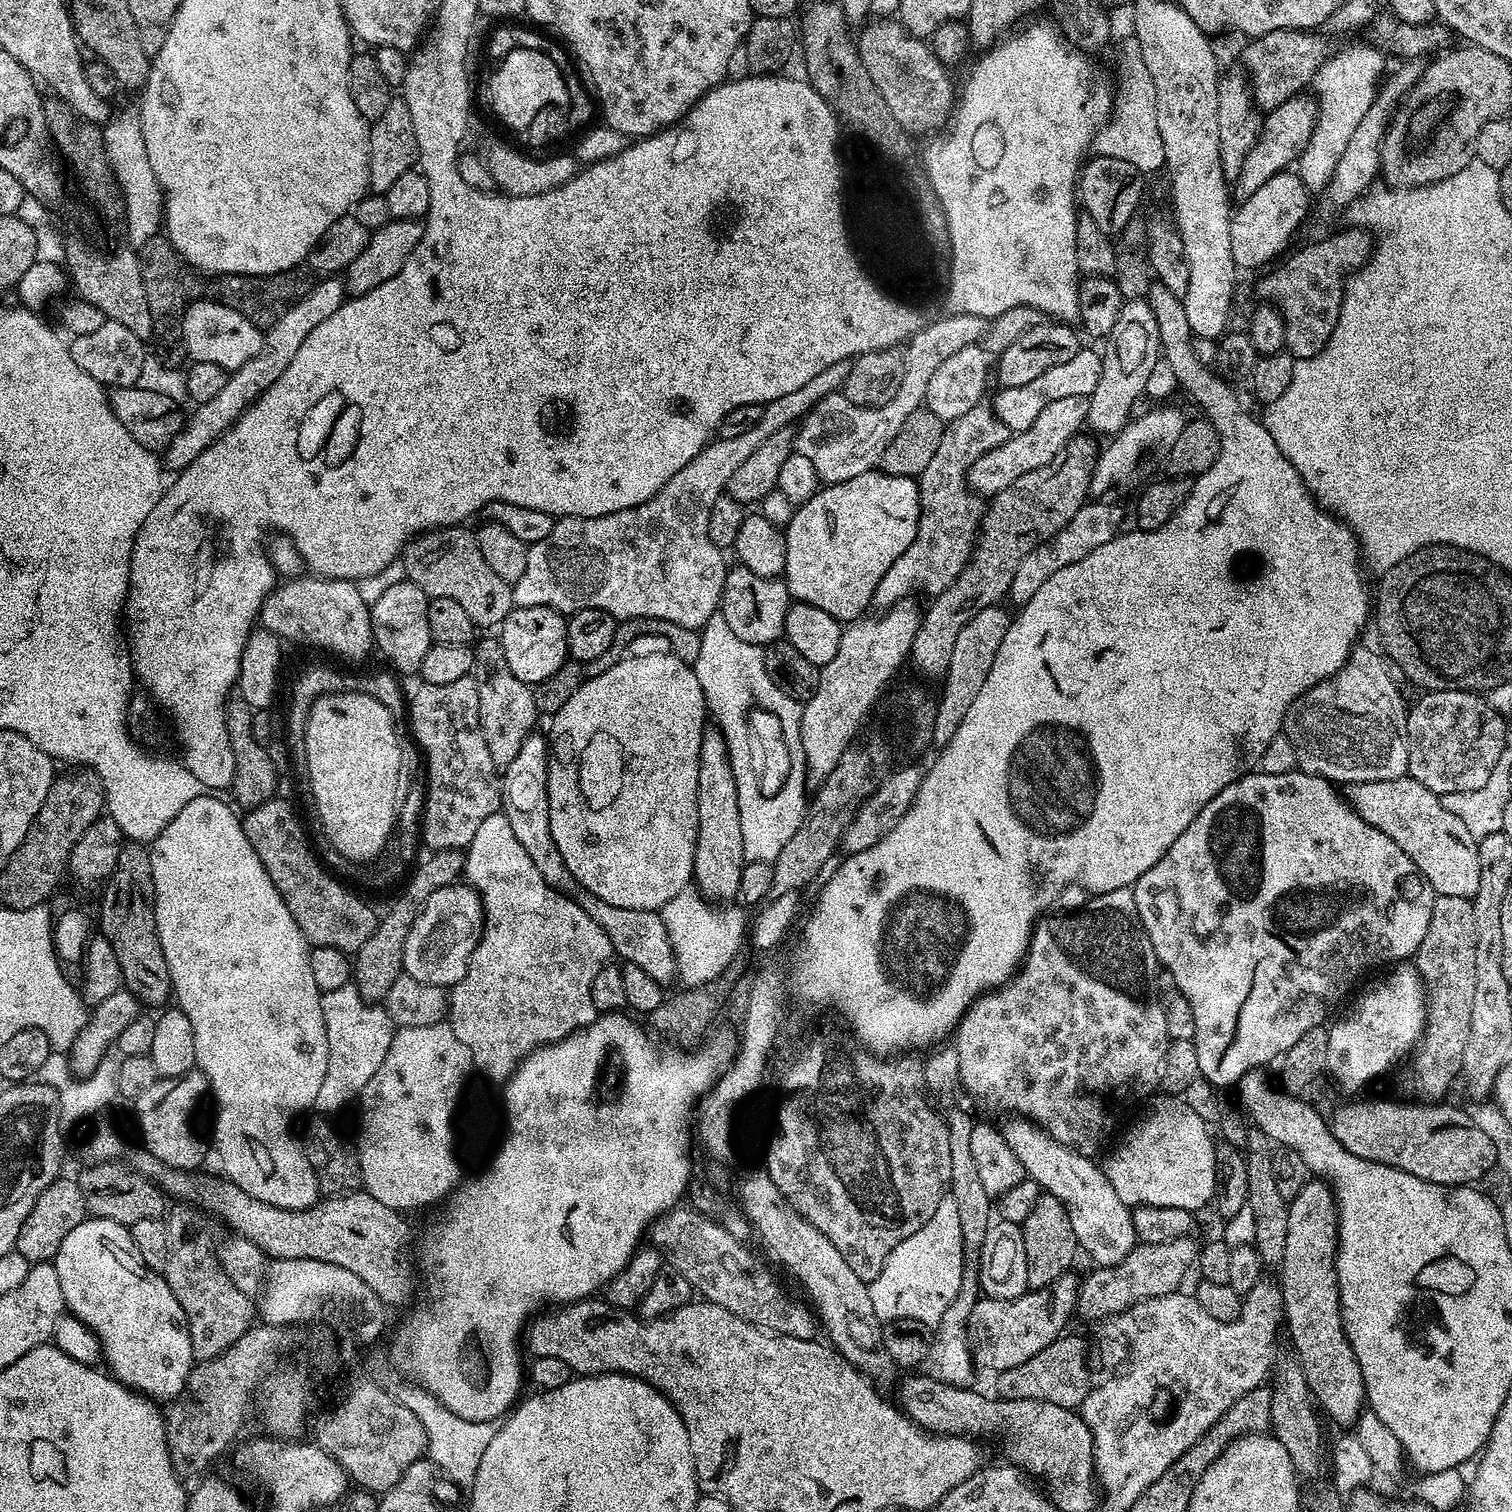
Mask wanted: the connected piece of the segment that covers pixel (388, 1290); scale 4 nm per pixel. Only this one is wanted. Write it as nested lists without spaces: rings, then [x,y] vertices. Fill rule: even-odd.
[[[146,1151],[137,1152],[136,1157],[131,1157],[132,1167],[151,1180],[161,1192],[171,1199],[173,1196],[176,1202],[187,1202],[211,1214],[225,1225],[228,1223],[235,1235],[254,1242],[268,1258],[310,1258],[330,1262],[334,1266],[342,1266],[342,1270],[350,1270],[350,1274],[358,1274],[358,1278],[374,1290],[385,1306],[413,1303],[412,1295],[415,1292],[417,1295],[418,1280],[416,1284],[412,1277],[412,1256],[408,1253],[412,1236],[408,1233],[408,1224],[401,1213],[378,1202],[378,1198],[369,1192],[353,1190],[332,1194],[303,1210],[282,1210],[278,1206],[258,1202],[258,1198],[250,1198],[246,1190],[234,1186],[234,1182],[223,1175],[196,1176],[200,1174],[166,1166]]]

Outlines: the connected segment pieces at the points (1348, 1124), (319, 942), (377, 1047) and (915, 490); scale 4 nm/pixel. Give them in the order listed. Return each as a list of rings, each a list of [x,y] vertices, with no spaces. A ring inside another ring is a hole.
[[[1352,1098],[1349,1104],[1344,1104],[1341,1108],[1336,1108],[1330,1112],[1330,1127],[1334,1138],[1338,1138],[1338,1142],[1342,1142],[1342,1146],[1346,1146],[1346,1150],[1350,1150],[1350,1154],[1355,1156],[1361,1156],[1366,1158],[1370,1162],[1378,1162],[1379,1164],[1385,1164],[1386,1166],[1394,1166],[1398,1170],[1402,1170],[1406,1174],[1414,1174],[1414,1178],[1422,1178],[1426,1182],[1434,1182],[1435,1184],[1451,1184],[1453,1186],[1472,1186],[1480,1180],[1488,1171],[1493,1170],[1496,1164],[1496,1150],[1494,1142],[1491,1141],[1491,1136],[1487,1135],[1485,1131],[1481,1131],[1475,1128],[1469,1122],[1461,1122],[1462,1124],[1448,1124],[1445,1128],[1436,1128],[1432,1132],[1432,1123],[1435,1120],[1456,1120],[1461,1119],[1462,1112],[1458,1108],[1447,1108],[1447,1103],[1444,1102],[1412,1102],[1416,1104],[1399,1104],[1396,1100],[1360,1100],[1364,1098]]]
[[[273,798],[262,802],[257,808],[249,808],[243,813],[244,833],[258,854],[270,882],[282,894],[286,910],[298,922],[304,939],[309,945],[321,948],[334,946],[338,950],[355,954],[366,938],[374,934],[378,923],[377,913],[372,913],[350,889],[339,884],[322,863],[317,849],[312,848],[293,805],[287,800]]]
[[[352,982],[338,990],[323,993],[320,1001],[330,1058],[326,1062],[326,1078],[322,1078],[322,1090],[318,1090],[315,1107],[324,1112],[336,1112],[340,1104],[347,1100],[355,1101],[366,1082],[378,1074],[378,1066],[382,1066],[382,1058],[386,1058],[386,1050],[390,1050],[394,1025],[383,1007],[362,998]]]
[[[879,470],[858,474],[846,482],[821,487],[805,503],[799,505],[786,526],[786,566],[783,579],[793,601],[818,606],[835,620],[858,621],[867,613],[872,595],[882,582],[882,574],[898,562],[900,555],[914,542],[920,517],[920,485],[910,476],[891,476]]]

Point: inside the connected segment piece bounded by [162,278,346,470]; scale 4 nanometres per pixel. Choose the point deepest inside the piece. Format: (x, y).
(212, 419)

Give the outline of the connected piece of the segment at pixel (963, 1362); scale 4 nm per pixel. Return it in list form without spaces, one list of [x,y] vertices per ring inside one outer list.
[[[954,1046],[937,1047],[923,1057],[924,1086],[931,1103],[935,1105],[944,1119],[946,1130],[950,1134],[950,1198],[958,1206],[958,1226],[962,1226],[964,1235],[964,1277],[958,1290],[958,1298],[950,1302],[946,1314],[934,1325],[932,1345],[926,1354],[922,1368],[927,1376],[938,1382],[946,1382],[950,1386],[967,1388],[973,1382],[972,1351],[968,1345],[968,1318],[970,1310],[974,1310],[976,1301],[981,1295],[978,1283],[977,1265],[980,1263],[982,1242],[986,1242],[986,1234],[994,1220],[994,1200],[986,1194],[982,1187],[980,1175],[972,1151],[970,1151],[970,1130],[974,1123],[971,1111],[967,1112],[962,1105],[956,1104],[956,1099],[962,1096],[960,1075],[958,1074],[958,1050]]]

